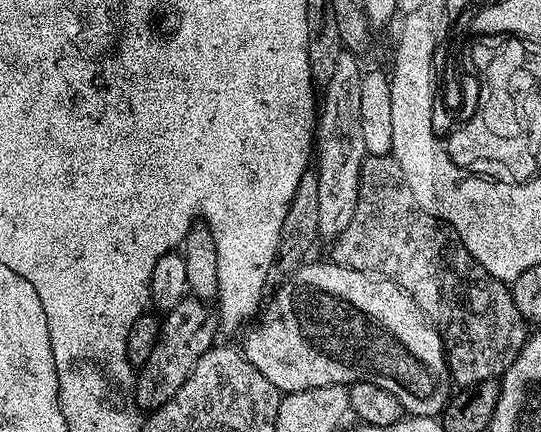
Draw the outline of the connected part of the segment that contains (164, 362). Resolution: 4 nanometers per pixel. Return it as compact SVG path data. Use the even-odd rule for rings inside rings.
M189 295L178 303L178 307L167 310L163 314L160 327L160 338L146 363L139 366L134 381L134 401L141 410L155 411L161 409L186 383L190 371L194 371L196 361L206 355L206 351L213 348L216 337L217 318L214 316L207 304L203 301L197 301L195 297Z

